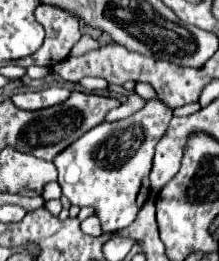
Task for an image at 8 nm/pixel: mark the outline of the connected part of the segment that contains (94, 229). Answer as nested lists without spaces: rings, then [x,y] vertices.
[[[88,216],[88,218],[82,222],[82,232],[84,232],[84,234],[90,234],[90,236],[100,236],[100,234],[102,234],[100,220],[98,220],[96,216]]]

